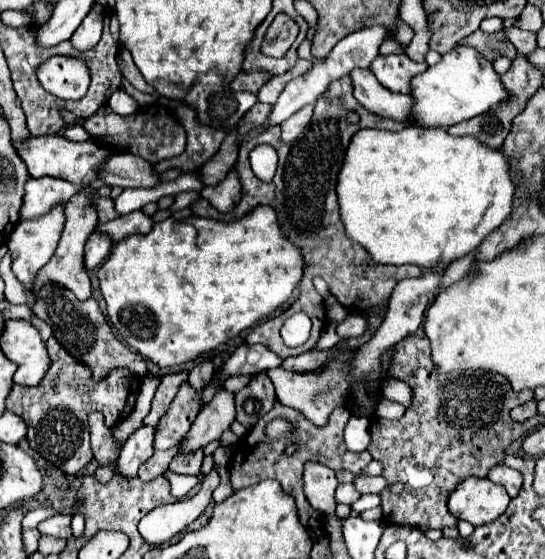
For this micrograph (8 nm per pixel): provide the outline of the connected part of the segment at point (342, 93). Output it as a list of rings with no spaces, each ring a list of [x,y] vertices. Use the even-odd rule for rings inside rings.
[[[344,76],[342,80],[336,80],[336,84],[332,84],[332,88],[328,88],[326,96],[322,96],[316,102],[314,108],[314,116],[312,122],[306,126],[304,136],[296,138],[290,144],[280,142],[280,126],[268,126],[260,136],[248,138],[246,134],[250,134],[256,128],[264,128],[266,120],[268,120],[268,104],[256,102],[244,116],[242,120],[236,124],[236,136],[240,138],[240,156],[238,156],[238,178],[242,182],[242,200],[240,204],[232,210],[232,216],[210,216],[212,220],[236,220],[240,216],[246,216],[248,212],[252,212],[252,208],[256,206],[272,206],[278,214],[278,222],[280,228],[284,232],[284,236],[296,244],[304,256],[304,278],[300,280],[298,288],[300,288],[300,296],[298,300],[282,314],[268,318],[264,322],[260,322],[258,326],[254,326],[246,340],[248,342],[260,342],[270,346],[280,358],[292,356],[292,354],[302,354],[312,350],[318,340],[320,340],[320,332],[324,328],[324,318],[326,316],[326,308],[324,302],[320,302],[320,294],[314,292],[312,286],[312,278],[314,276],[322,276],[328,286],[332,286],[332,294],[338,296],[338,300],[350,308],[350,304],[356,304],[358,312],[368,312],[370,308],[378,308],[382,316],[386,316],[386,304],[392,296],[394,286],[398,284],[400,278],[420,278],[422,270],[420,268],[412,268],[412,266],[404,266],[404,268],[396,268],[396,266],[382,266],[382,264],[374,264],[372,258],[368,256],[368,252],[356,244],[354,240],[350,240],[344,232],[344,224],[340,220],[340,208],[338,208],[338,194],[336,194],[336,178],[338,172],[344,164],[344,154],[348,150],[348,144],[352,140],[352,136],[362,130],[362,128],[386,128],[386,130],[402,130],[404,126],[376,116],[372,112],[368,112],[366,108],[362,108],[358,104],[358,100],[352,96],[352,78]],[[346,110],[354,110],[360,114],[360,122],[358,124],[346,124],[344,122],[344,114]],[[258,144],[270,144],[276,148],[278,156],[280,156],[280,164],[278,164],[278,172],[272,180],[272,184],[264,184],[260,182],[248,162],[248,154],[254,146]],[[296,312],[306,312],[312,320],[312,334],[308,338],[306,344],[302,344],[300,348],[288,348],[282,338],[280,338],[280,328],[284,324],[284,320]]]

